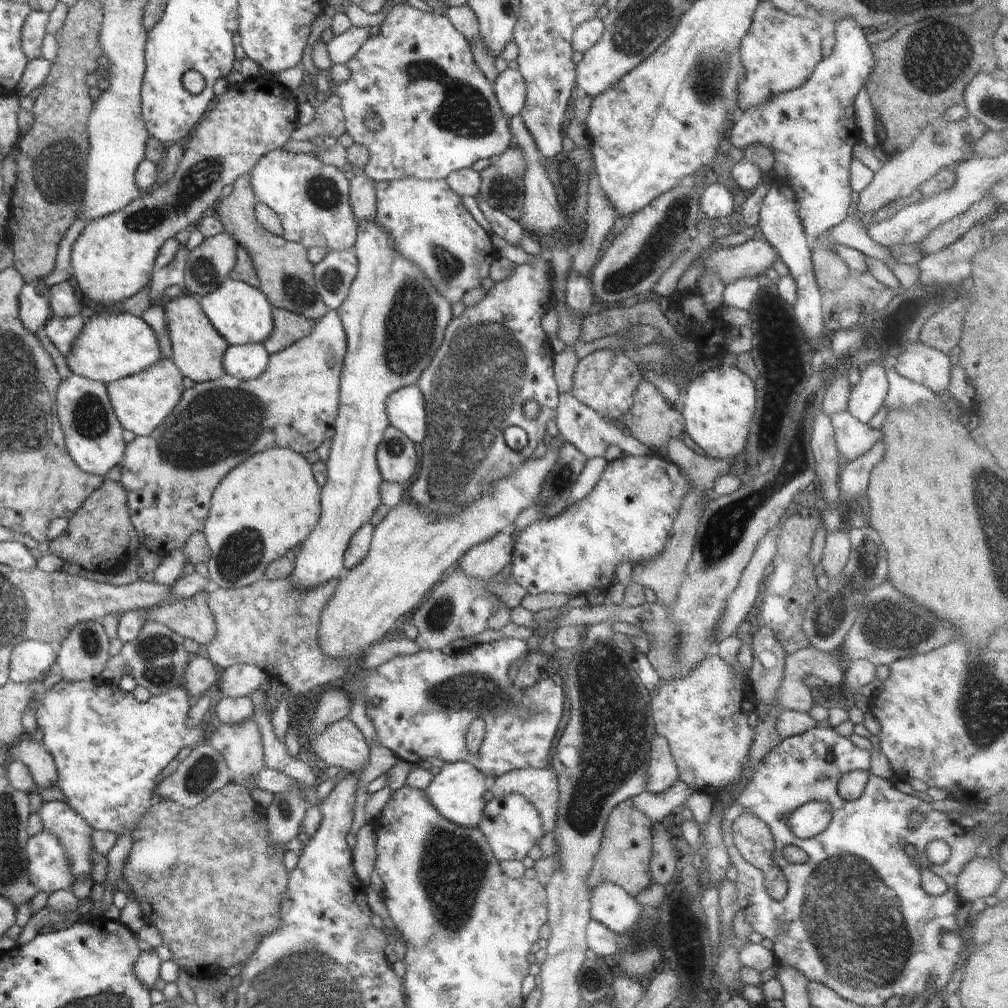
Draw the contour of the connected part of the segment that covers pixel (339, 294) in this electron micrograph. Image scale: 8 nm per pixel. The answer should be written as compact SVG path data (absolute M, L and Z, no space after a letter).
M328 251L314 265L315 285L318 294L329 309L337 311L347 297L357 273L358 259L350 251Z

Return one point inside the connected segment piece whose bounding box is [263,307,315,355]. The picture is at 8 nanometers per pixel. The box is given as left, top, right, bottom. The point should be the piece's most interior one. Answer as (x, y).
(289, 327)

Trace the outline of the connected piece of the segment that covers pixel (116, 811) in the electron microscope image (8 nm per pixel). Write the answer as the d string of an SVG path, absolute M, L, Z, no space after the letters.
M62 679L48 689L36 687L36 692L32 695L29 705L33 707L36 724L42 730L42 743L54 759L55 767L57 768L57 786L64 793L65 802L76 812L81 813L94 830L108 831L119 837L126 831L132 832L136 830L136 826L140 824L141 818L144 818L152 804L153 791L157 788L158 784L158 774L174 760L178 752L182 748L196 748L206 742L207 737L204 735L204 730L200 725L197 727L187 725L192 702L193 699L183 686L168 689L164 694L160 694L160 696L151 696L146 702L141 702L134 697L132 692L120 689L118 683L114 681L107 682L104 679L98 679L70 682Z

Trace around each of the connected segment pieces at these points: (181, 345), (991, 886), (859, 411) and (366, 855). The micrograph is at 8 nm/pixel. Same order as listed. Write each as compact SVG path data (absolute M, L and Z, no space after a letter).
M182 293L174 298L165 299L163 313L168 334L173 346L172 361L184 377L192 382L205 383L225 374L222 357L229 344L218 334L199 303L199 298Z
M975 856L958 873L955 890L964 901L973 902L976 898L994 894L1005 876L1005 872L991 856Z
M881 362L864 366L859 374L860 380L851 389L846 412L862 424L868 424L885 404L889 384Z
M372 822L365 823L356 834L357 841L355 848L352 848L353 867L358 878L370 886L370 872L375 868L376 858L376 833Z

